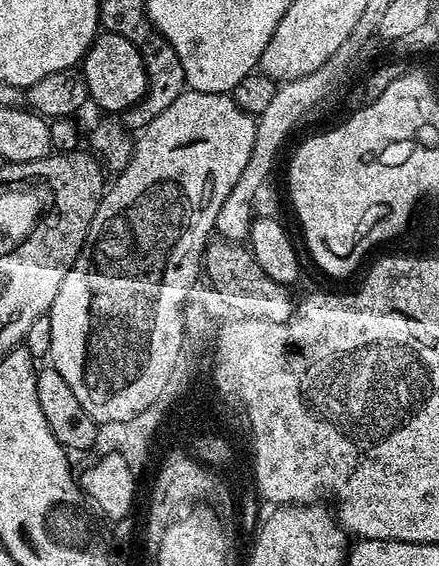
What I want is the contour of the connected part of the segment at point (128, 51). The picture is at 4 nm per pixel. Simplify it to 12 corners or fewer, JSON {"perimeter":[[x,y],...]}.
{"perimeter":[[101,31],[82,61],[91,103],[127,112],[148,89],[142,54]]}

